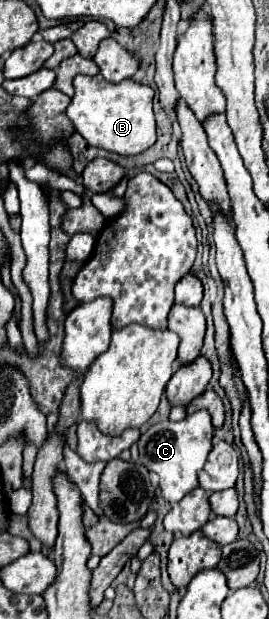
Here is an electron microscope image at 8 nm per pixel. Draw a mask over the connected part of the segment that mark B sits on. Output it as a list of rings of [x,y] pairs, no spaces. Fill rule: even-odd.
[[[100,74],[74,78],[74,96],[66,108],[66,116],[72,120],[74,128],[84,136],[90,146],[104,148],[122,156],[134,156],[144,152],[156,142],[156,122],[152,112],[154,90],[146,84],[134,80],[122,80],[118,84],[108,84]]]

